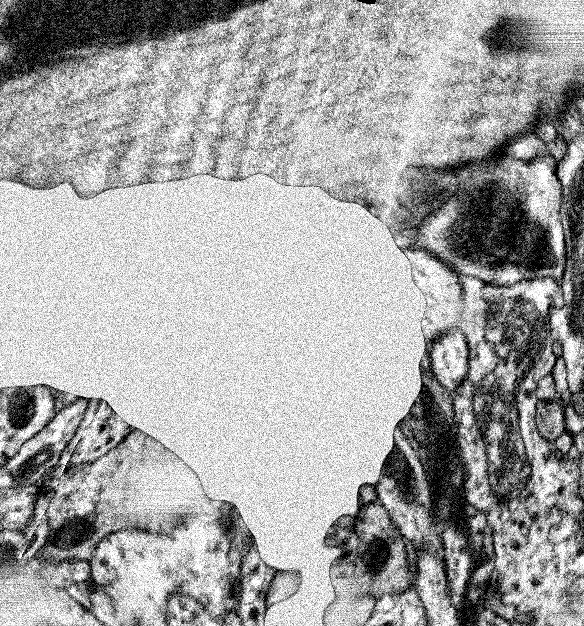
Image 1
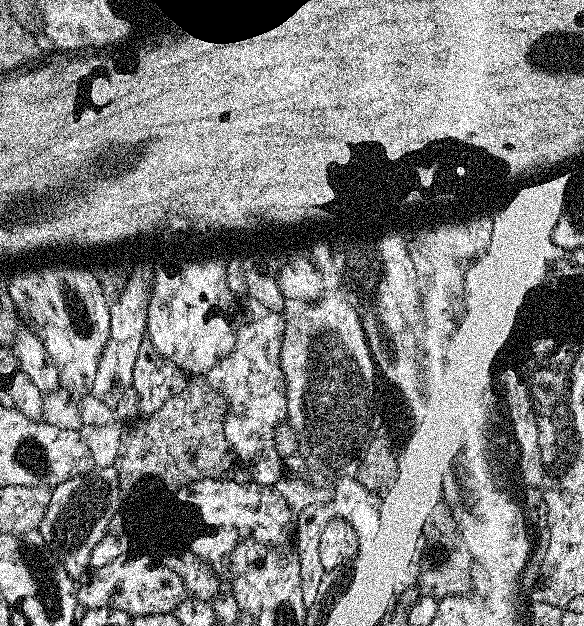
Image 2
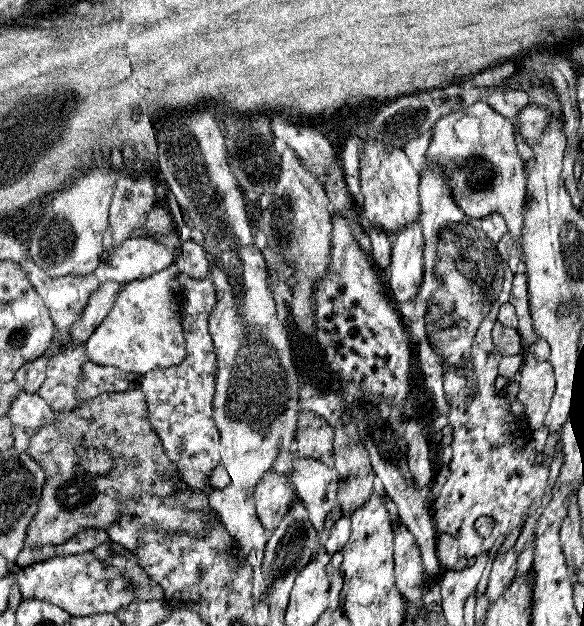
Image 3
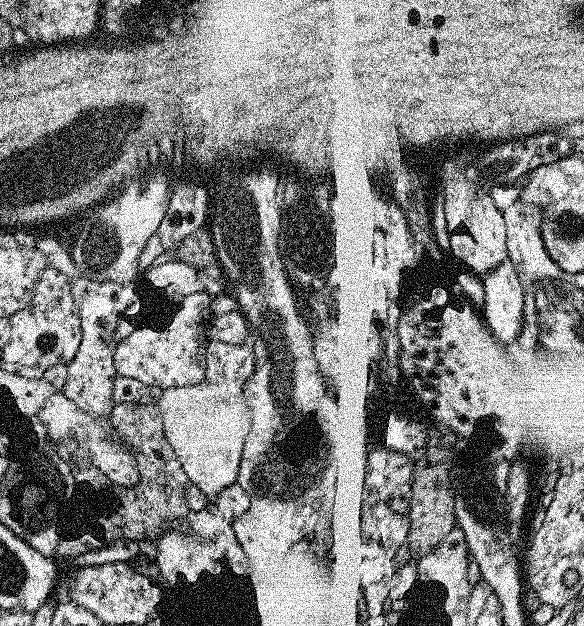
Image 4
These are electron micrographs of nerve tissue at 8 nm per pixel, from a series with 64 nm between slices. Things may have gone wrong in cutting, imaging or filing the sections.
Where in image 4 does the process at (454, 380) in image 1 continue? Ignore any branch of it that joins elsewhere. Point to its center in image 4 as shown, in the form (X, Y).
(504, 294)

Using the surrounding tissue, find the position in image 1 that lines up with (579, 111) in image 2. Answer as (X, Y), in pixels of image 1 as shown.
(539, 89)

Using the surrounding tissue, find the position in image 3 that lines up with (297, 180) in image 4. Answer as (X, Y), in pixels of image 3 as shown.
(236, 106)

